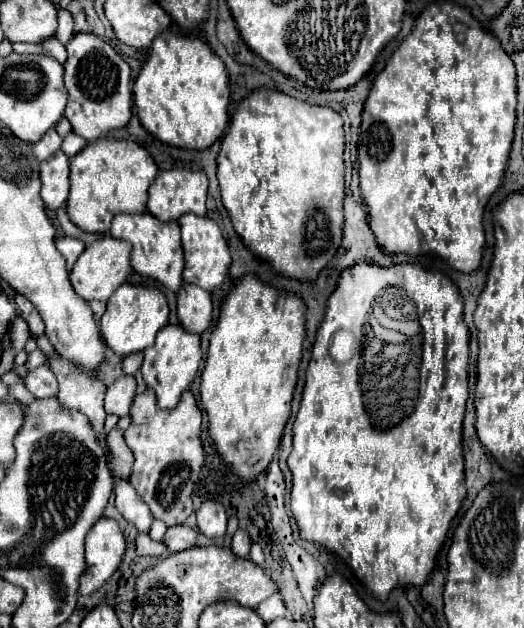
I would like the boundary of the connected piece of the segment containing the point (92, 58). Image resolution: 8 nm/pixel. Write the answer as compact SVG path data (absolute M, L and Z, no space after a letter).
M78 33L70 39L70 43L66 45L66 51L68 51L68 59L64 63L64 83L70 93L70 99L68 99L68 107L64 115L72 123L72 131L76 135L82 135L86 141L96 141L104 137L108 131L126 127L132 117L132 89L130 89L128 63L98 35Z

